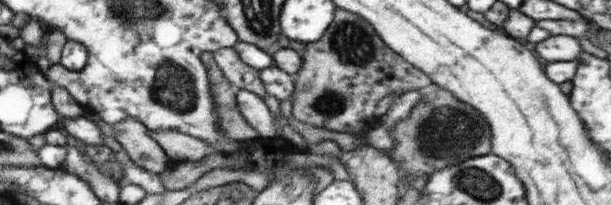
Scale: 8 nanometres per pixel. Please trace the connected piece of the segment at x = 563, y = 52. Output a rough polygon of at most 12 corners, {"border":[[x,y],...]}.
{"border":[[570,35],[530,47],[548,62],[575,61],[582,51]]}

